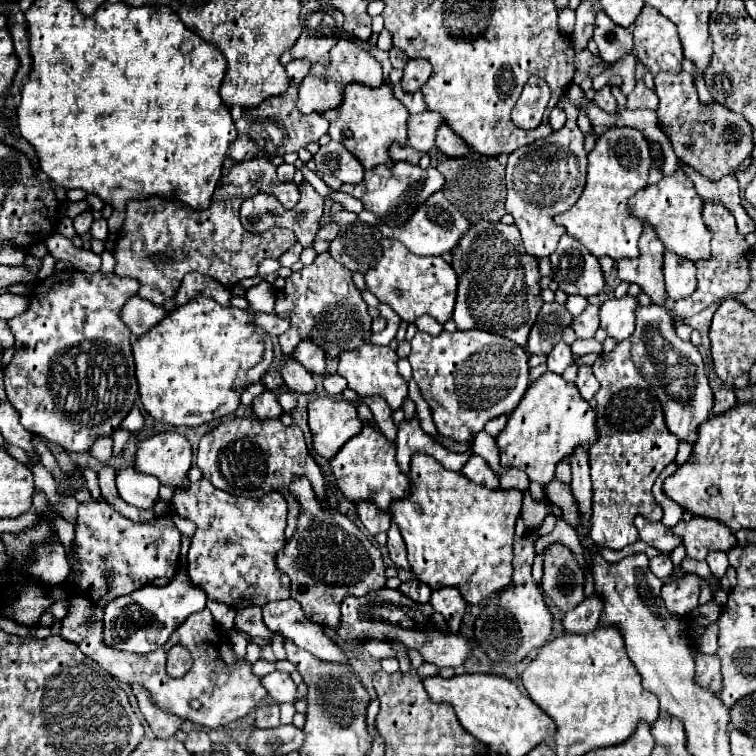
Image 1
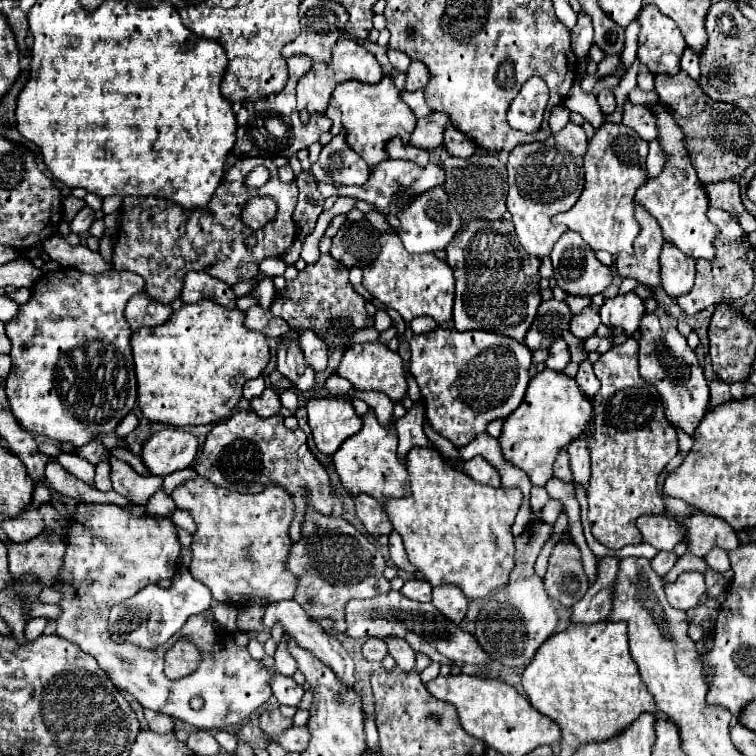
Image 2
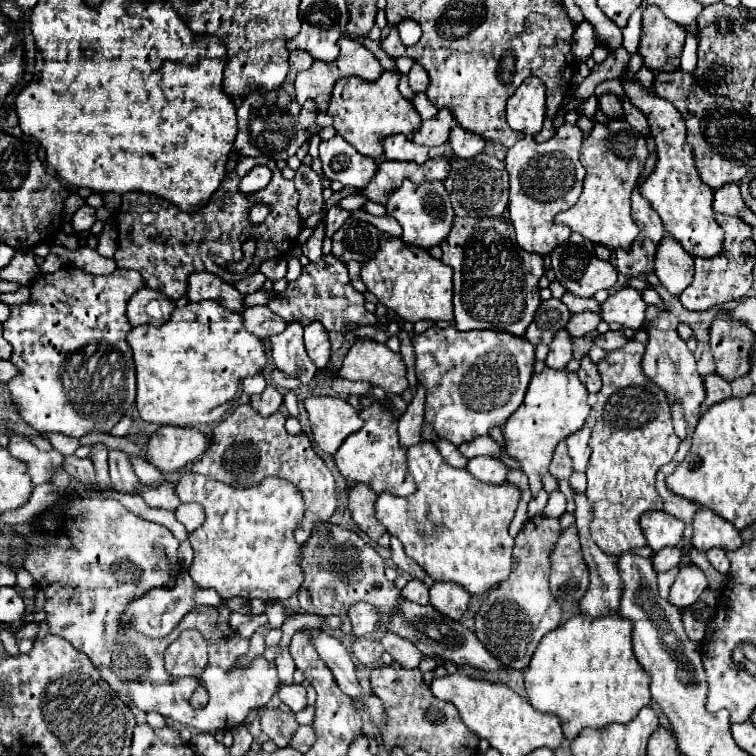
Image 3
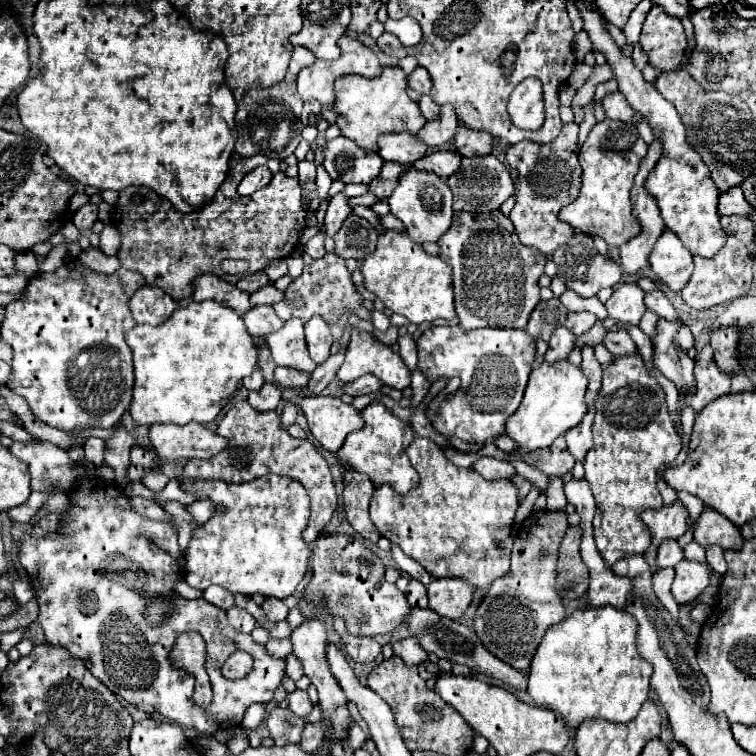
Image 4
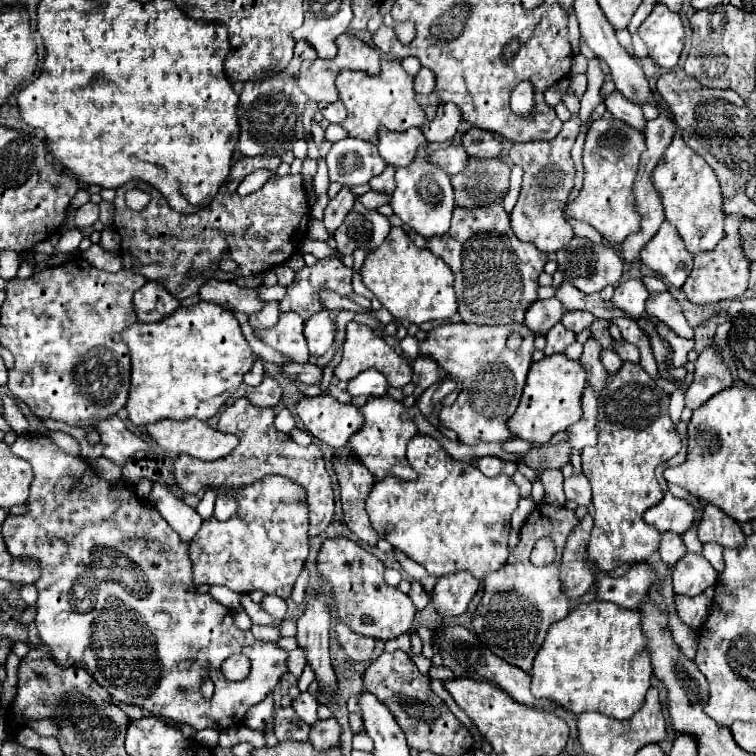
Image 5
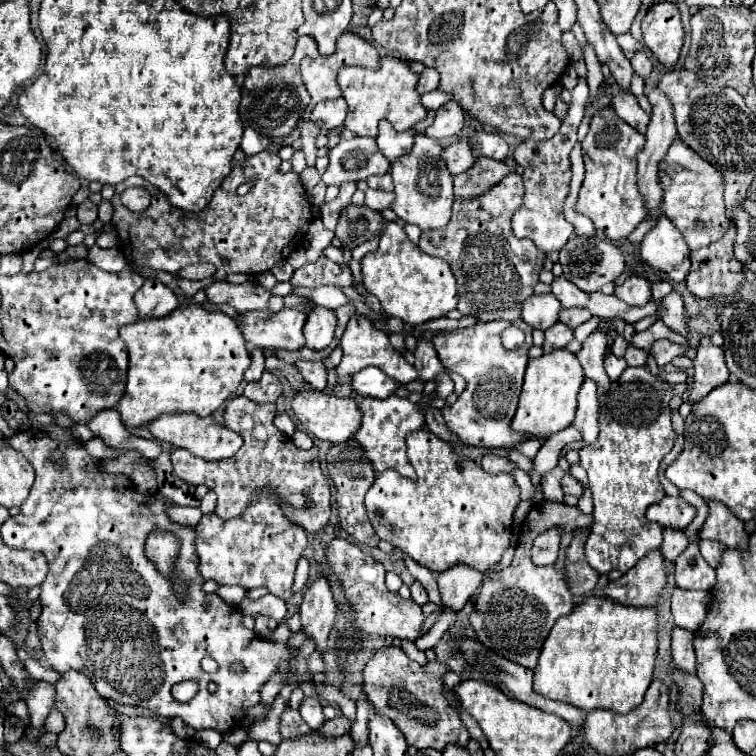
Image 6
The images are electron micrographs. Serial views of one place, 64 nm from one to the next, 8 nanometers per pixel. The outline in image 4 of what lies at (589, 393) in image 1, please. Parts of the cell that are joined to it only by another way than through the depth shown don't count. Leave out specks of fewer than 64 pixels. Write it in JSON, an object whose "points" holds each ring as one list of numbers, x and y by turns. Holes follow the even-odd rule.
{"points":[[594,346,582,348,582,364,580,364,584,376,588,378,588,390,598,392,602,386,602,364,594,356]]}

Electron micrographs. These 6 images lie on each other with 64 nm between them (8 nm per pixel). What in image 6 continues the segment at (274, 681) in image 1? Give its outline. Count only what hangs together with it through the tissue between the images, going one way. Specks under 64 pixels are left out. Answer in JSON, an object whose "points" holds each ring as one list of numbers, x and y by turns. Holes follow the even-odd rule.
{"points":[[304,698,302,706,300,706,300,716,306,720,306,724,312,730,318,730,326,722,326,718,322,714,322,706,316,698]]}

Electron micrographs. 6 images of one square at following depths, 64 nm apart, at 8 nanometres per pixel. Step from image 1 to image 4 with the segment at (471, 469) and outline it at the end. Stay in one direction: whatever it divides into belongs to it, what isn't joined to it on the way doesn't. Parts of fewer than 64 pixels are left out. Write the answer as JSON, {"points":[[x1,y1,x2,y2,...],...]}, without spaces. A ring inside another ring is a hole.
{"points":[[488,456,478,458,472,464,472,468,476,472,480,472,486,480,500,480,500,478,516,476,516,468,510,462,504,462,504,460,498,460,498,458,488,458]]}

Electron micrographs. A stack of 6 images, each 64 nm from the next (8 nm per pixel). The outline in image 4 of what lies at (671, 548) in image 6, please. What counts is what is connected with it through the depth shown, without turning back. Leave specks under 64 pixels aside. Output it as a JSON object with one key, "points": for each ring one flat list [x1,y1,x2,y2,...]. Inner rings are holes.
{"points":[[664,540,660,546,658,546,658,566,660,568,670,568,670,566,676,566,680,560,684,558,684,552,682,548,678,546,676,540]]}

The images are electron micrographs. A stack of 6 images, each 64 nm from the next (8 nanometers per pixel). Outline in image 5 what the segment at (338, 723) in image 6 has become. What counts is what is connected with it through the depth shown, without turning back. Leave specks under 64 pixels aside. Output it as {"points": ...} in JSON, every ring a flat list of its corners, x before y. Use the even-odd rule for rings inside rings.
{"points":[[328,718,328,720,320,720,320,724,314,724,312,730,310,730,310,742,320,748,320,750,326,750,326,748,332,748,340,742,340,724,336,718]]}

